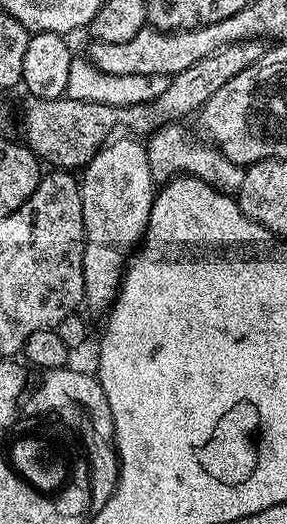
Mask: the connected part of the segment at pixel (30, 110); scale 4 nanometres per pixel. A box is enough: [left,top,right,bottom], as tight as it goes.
[25,38,266,172]

